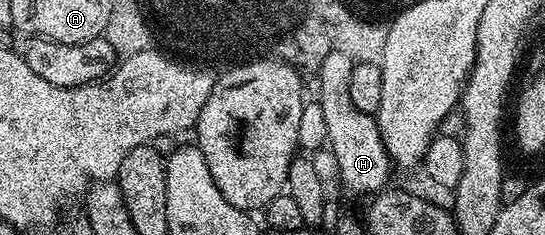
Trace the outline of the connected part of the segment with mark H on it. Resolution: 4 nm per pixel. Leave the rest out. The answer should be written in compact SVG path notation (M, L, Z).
M346 51L332 52L323 60L317 71L319 96L317 103L323 106L326 119L329 150L332 150L337 170L344 186L355 194L366 196L382 191L388 185L393 163L386 152L376 117L359 110L351 101L351 70L354 61Z

